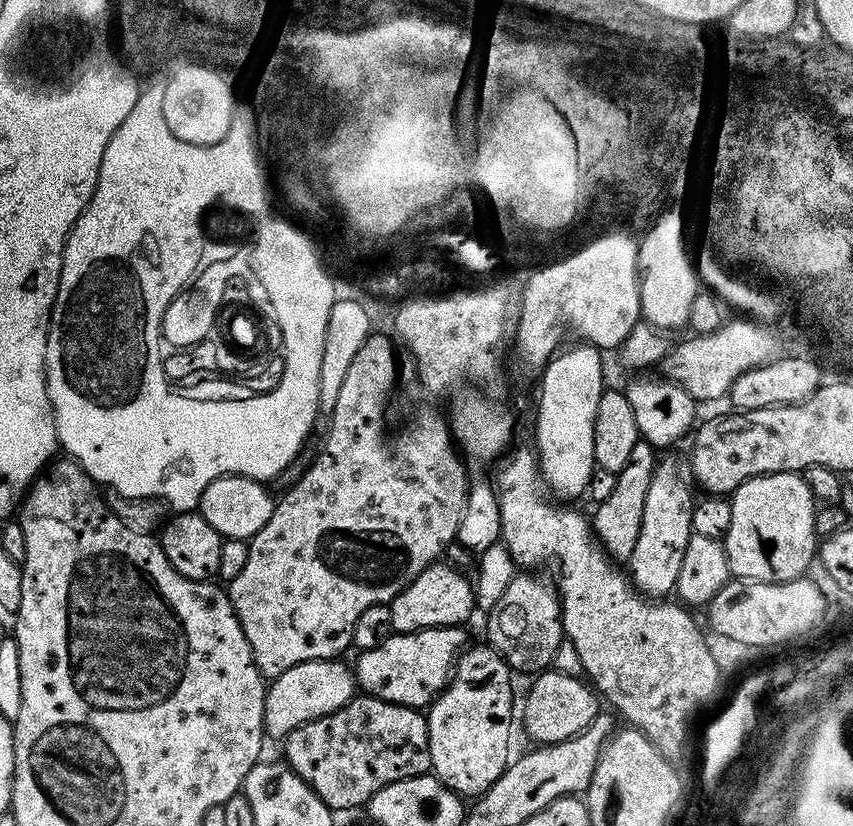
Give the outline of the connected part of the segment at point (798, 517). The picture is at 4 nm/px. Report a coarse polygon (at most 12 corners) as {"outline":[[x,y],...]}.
{"outline":[[803,475],[731,493],[723,538],[744,582],[798,580],[818,552]]}

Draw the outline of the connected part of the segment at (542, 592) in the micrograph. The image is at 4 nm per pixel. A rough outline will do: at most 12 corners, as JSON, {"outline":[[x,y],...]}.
{"outline":[[518,574],[487,613],[487,643],[539,674],[565,640],[557,585]]}

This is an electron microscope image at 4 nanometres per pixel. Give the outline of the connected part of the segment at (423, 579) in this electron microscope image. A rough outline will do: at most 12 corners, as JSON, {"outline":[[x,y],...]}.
{"outline":[[431,564],[391,602],[392,631],[463,625],[471,579]]}

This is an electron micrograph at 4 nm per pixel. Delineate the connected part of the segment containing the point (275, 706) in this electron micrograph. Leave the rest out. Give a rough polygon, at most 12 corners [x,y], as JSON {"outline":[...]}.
{"outline":[[343,659],[290,666],[264,693],[264,731],[283,738],[357,695]]}

